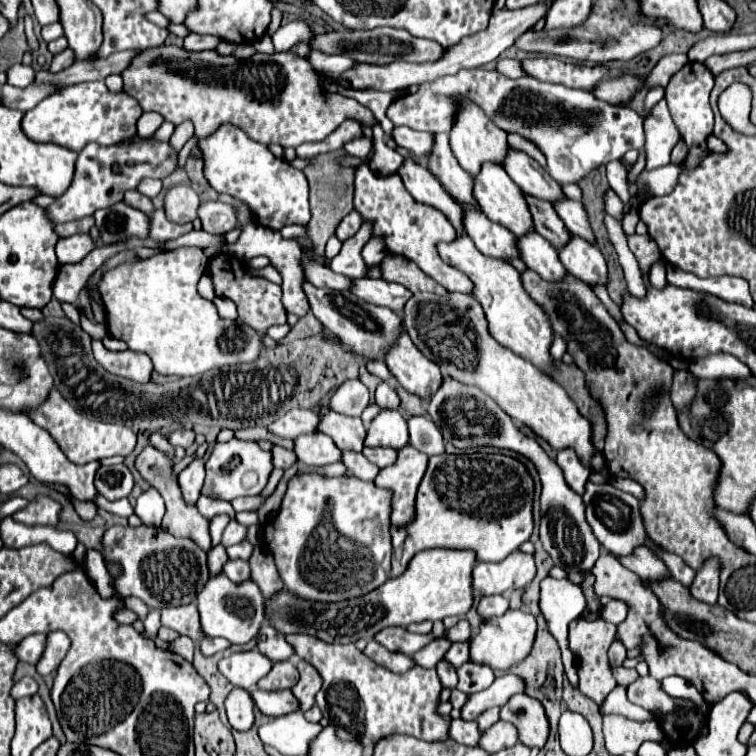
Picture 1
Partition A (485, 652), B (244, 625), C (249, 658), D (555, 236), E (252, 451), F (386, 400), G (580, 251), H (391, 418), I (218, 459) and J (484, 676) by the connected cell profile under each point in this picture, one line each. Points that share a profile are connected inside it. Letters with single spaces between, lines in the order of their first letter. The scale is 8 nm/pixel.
A
B
C
D
E I
F
G
H
J

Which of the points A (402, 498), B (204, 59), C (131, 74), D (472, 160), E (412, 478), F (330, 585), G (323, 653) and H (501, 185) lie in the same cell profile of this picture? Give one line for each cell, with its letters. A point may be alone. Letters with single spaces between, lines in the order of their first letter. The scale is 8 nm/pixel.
A E
B C
D
F
G
H

